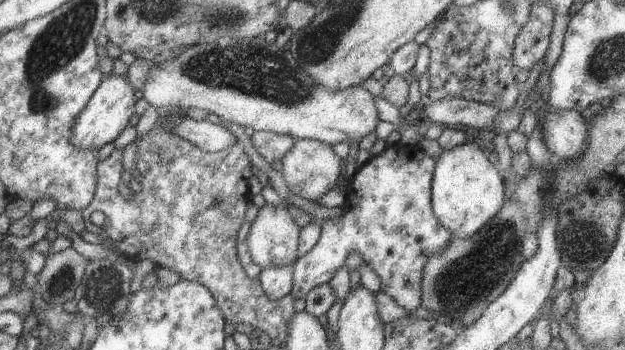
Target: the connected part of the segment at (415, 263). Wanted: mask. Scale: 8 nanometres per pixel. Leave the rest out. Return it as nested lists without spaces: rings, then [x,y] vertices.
[[[417,144],[386,145],[377,155],[367,159],[363,166],[346,181],[343,215],[325,219],[320,224],[320,235],[313,248],[301,255],[292,266],[292,287],[289,294],[293,300],[304,298],[311,288],[327,283],[337,268],[343,265],[350,252],[358,252],[363,262],[379,277],[380,290],[390,296],[401,308],[413,310],[420,305],[421,271],[427,257],[437,254],[448,245],[452,234],[442,226],[433,214],[431,204],[431,179],[434,159],[426,155]]]

